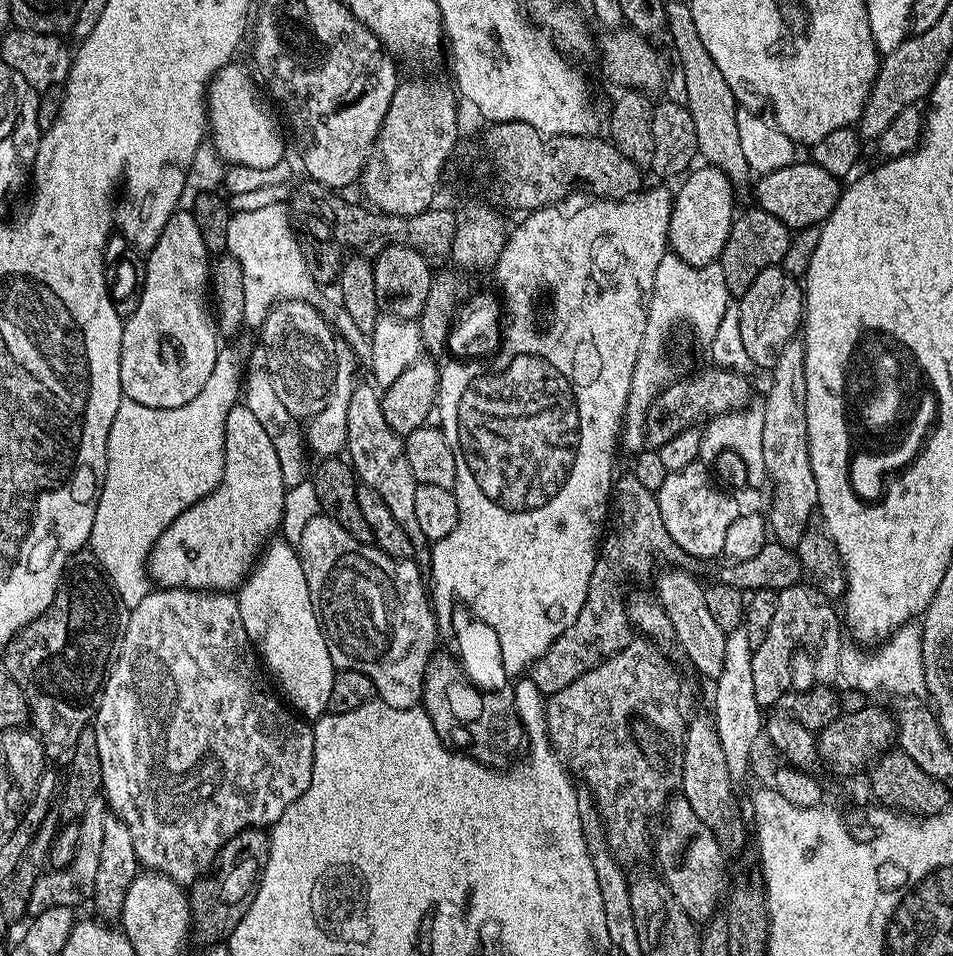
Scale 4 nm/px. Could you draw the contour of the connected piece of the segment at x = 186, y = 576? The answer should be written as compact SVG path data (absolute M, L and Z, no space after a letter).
M236 403L230 414L226 414L220 482L213 487L211 494L185 508L170 526L161 530L158 542L154 542L148 555L151 583L161 588L195 588L197 592L231 593L239 589L268 541L281 527L285 491L281 463L269 435L245 403Z

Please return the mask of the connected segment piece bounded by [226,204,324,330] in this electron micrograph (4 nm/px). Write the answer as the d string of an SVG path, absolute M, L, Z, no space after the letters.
M284 204L232 212L226 238L227 255L233 256L238 266L242 266L242 294L246 297L244 324L247 327L259 329L272 305L279 300L305 300L308 304L323 305L321 285L312 277L306 249L300 243L292 222L292 213Z

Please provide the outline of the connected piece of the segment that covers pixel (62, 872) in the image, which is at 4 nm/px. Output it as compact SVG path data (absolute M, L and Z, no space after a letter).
M103 793L89 796L86 802L86 810L80 816L77 828L78 846L75 847L74 858L67 867L45 871L34 884L30 898L28 899L28 912L31 915L41 913L53 906L66 906L76 908L77 905L88 901L95 895L95 879L98 876L99 855L102 854L103 827L105 818L108 815L107 800Z

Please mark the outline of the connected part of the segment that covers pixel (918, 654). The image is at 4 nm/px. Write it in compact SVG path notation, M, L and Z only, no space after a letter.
M916 622L901 625L876 649L863 648L852 642L843 645L839 652L839 681L864 694L882 692L902 696L904 700L925 699L928 687L922 665L921 630L922 626Z

